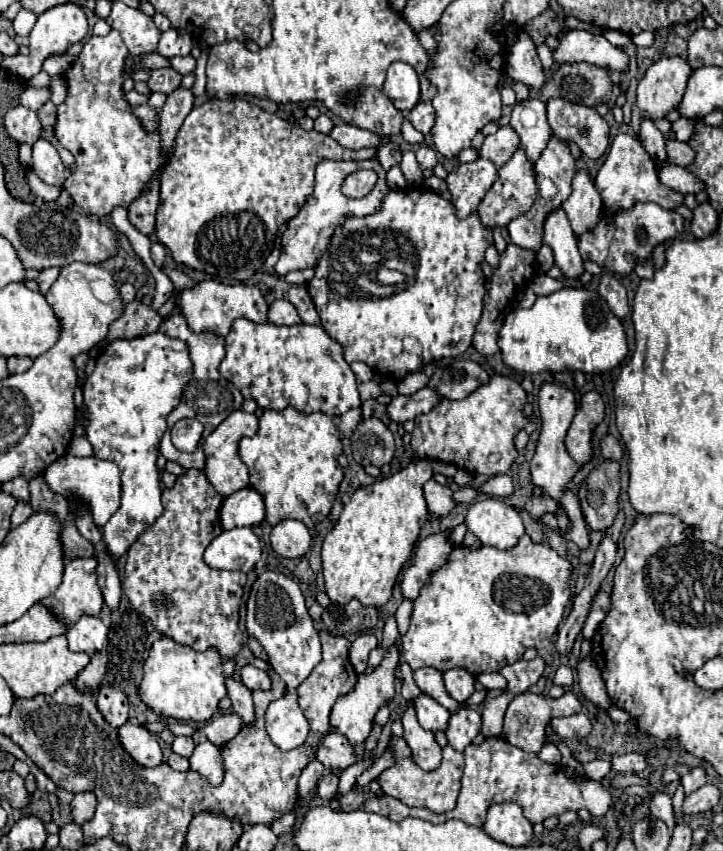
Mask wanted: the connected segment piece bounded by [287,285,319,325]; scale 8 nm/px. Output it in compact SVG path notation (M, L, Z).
M293 285L289 291L287 291L287 299L295 305L299 317L305 321L305 323L319 323L319 315L315 311L315 305L309 297L309 291L305 285Z

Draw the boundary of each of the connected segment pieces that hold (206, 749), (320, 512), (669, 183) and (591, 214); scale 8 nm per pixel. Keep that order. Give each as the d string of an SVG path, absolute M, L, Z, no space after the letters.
M205 741L201 745L195 747L193 755L189 757L191 769L205 775L209 779L209 783L219 785L223 779L223 769L219 763L219 747L215 747L213 743Z
M291 405L283 411L267 409L259 419L259 431L253 437L241 439L239 455L249 467L251 487L265 501L265 519L271 525L297 519L313 529L329 515L343 479L343 469L337 463L341 455L337 417L321 411L307 415Z
M669 163L659 169L659 181L677 193L699 193L703 189L703 183L699 183L699 179L695 179L695 175L691 175L685 167Z
M577 169L573 177L573 191L567 201L563 201L563 209L569 215L571 227L577 235L595 227L599 219L599 211L603 207L601 195L595 189L591 175L585 169Z

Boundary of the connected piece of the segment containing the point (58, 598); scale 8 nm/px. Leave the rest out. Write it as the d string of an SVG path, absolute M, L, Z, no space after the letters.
M93 557L71 559L65 563L63 583L41 603L67 625L77 623L83 615L99 615L103 595L97 585L97 577L97 561Z

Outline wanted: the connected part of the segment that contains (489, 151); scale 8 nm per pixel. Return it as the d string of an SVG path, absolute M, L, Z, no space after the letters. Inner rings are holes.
M499 127L497 133L485 137L479 155L483 159L493 161L495 167L501 167L505 161L509 161L509 157L515 153L517 147L519 147L519 137L515 135L515 131L511 131L511 127Z

